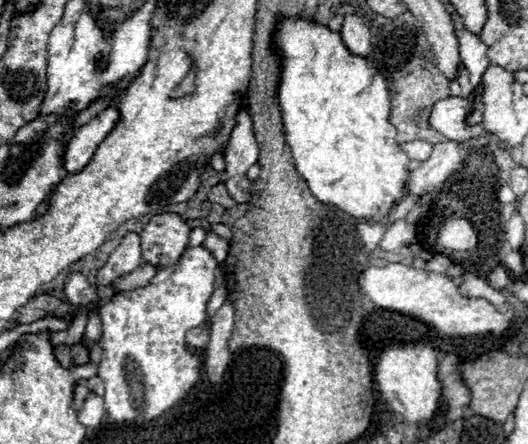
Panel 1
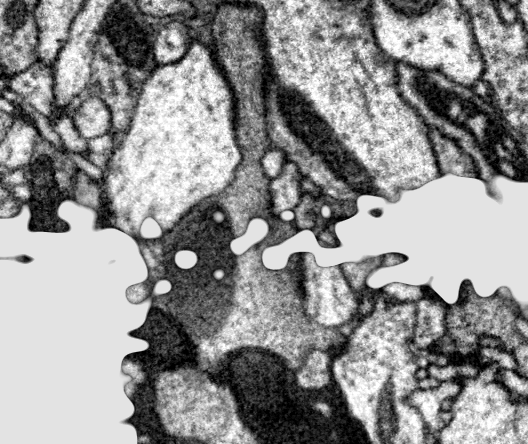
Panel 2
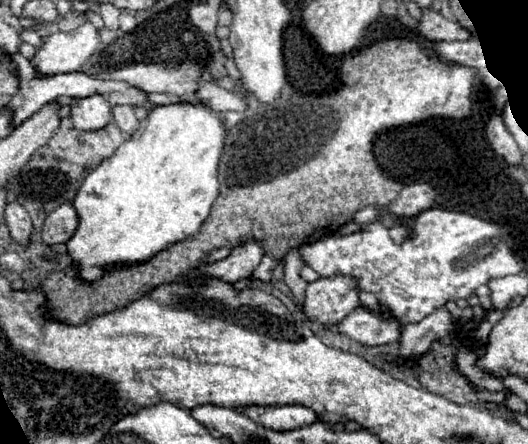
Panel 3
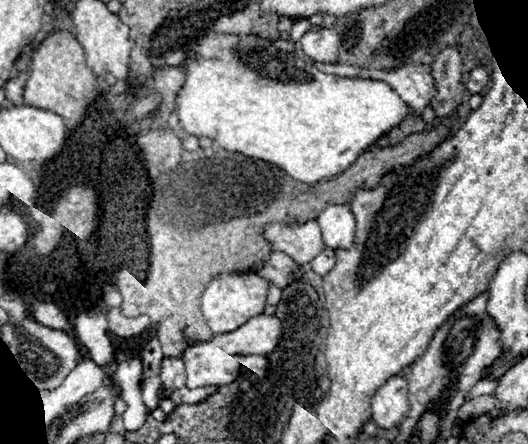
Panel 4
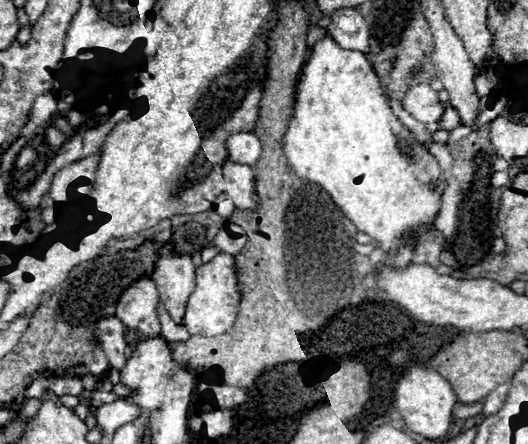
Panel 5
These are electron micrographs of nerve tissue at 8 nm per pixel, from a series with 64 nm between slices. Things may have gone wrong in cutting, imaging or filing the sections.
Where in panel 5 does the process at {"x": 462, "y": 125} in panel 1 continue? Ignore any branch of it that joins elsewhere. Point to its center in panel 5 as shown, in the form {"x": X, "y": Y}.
{"x": 423, "y": 102}

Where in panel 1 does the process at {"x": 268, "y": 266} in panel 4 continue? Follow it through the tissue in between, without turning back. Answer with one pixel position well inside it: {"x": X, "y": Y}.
{"x": 219, "y": 195}

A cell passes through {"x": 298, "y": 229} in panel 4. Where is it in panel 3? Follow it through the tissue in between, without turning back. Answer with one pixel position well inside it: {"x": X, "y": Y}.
{"x": 245, "y": 258}

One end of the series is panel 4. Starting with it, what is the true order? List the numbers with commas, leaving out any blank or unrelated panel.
4, 5, 2, 3, 1

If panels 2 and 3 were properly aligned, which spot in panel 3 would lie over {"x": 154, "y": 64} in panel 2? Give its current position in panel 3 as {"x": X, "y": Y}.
{"x": 74, "y": 198}

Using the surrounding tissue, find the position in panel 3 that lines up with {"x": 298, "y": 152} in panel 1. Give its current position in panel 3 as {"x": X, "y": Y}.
{"x": 186, "y": 224}

